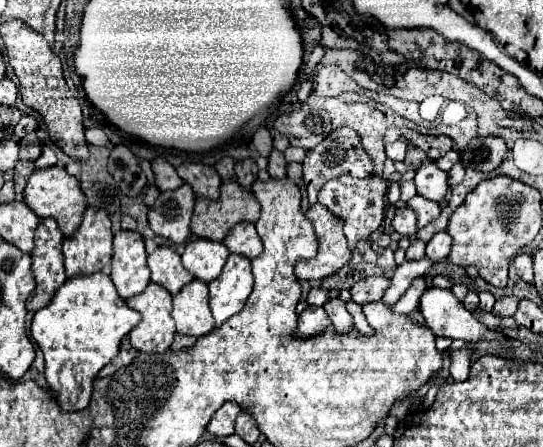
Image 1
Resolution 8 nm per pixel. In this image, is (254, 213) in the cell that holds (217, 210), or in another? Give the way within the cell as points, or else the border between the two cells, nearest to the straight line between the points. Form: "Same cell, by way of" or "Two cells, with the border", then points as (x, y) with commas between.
Same cell, by way of (234, 216)

